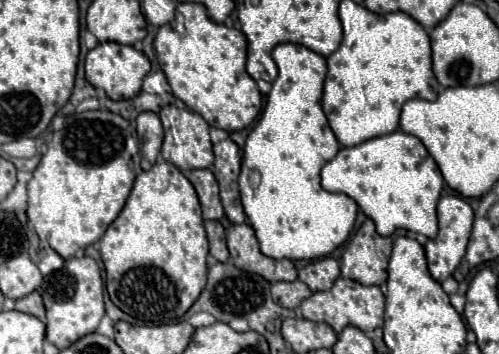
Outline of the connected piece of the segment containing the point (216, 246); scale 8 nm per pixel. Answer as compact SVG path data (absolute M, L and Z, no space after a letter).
M204 222L206 232L208 232L208 242L210 242L210 254L218 260L218 262L226 262L228 260L228 246L226 246L226 236L224 236L224 228L220 222Z

